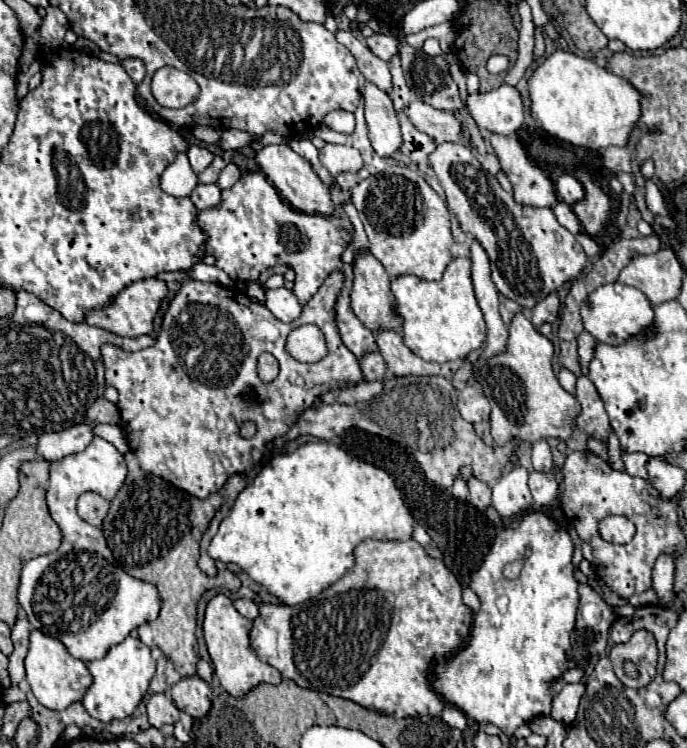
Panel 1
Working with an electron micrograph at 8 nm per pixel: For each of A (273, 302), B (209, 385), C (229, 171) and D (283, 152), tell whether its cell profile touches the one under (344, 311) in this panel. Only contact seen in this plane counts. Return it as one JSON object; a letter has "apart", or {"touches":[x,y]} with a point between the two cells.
{"A":{"touches":[296,298]},"B":{"touches":[335,309]},"C":{"touches":[234,184]},"D":{"touches":[291,205]}}

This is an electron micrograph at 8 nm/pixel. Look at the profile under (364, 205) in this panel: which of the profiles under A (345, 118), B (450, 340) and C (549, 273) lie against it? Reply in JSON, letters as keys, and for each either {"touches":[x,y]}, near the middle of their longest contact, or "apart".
{"A":"apart","B":{"touches":[422,278]},"C":{"touches":[446,204]}}

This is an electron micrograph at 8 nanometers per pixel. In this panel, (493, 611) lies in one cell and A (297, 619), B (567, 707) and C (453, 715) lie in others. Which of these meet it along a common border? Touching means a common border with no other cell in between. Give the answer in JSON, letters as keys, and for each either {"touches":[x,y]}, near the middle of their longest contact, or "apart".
{"A":{"touches":[446,658]},"B":{"touches":[551,703]},"C":{"touches":[458,708]}}

